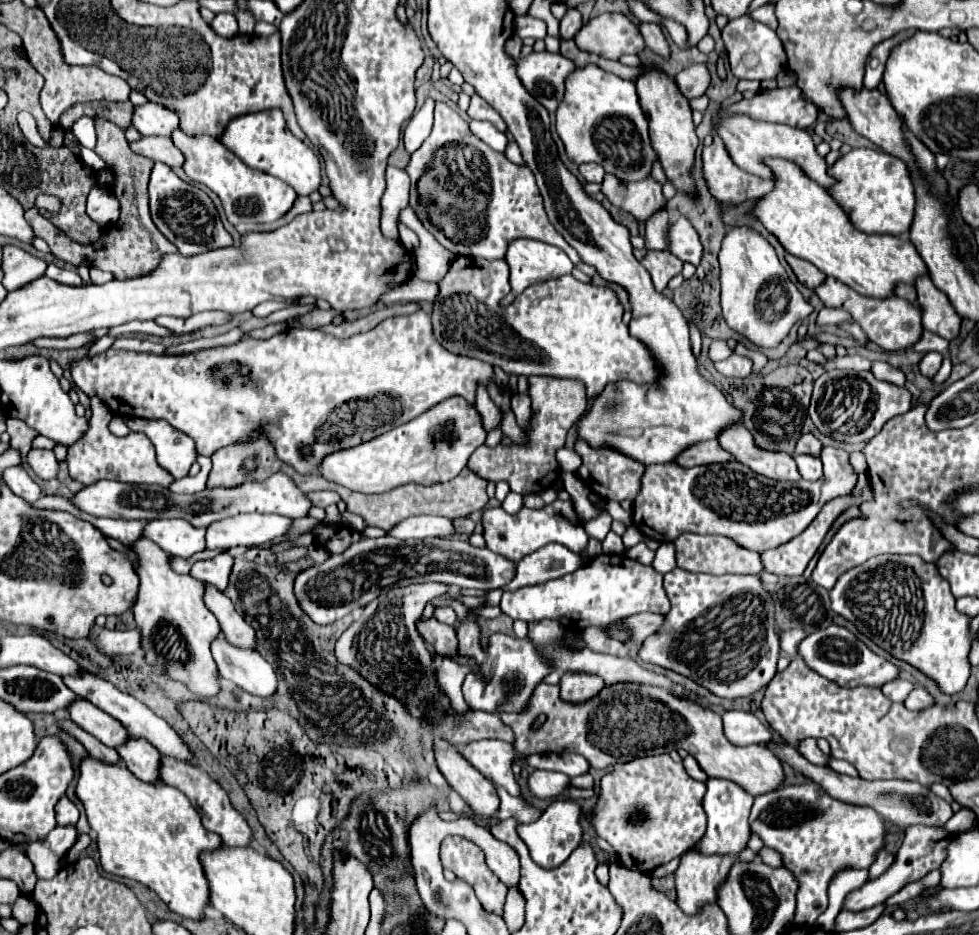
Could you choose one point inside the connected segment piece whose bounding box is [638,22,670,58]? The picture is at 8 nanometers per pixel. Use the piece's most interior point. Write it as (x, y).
(652, 33)

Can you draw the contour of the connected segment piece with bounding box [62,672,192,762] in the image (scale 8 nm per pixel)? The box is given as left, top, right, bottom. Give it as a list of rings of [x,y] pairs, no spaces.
[[[90,672],[70,674],[70,676],[64,676],[62,680],[64,680],[64,684],[66,684],[76,696],[80,696],[80,698],[92,702],[96,708],[100,708],[102,712],[110,714],[110,716],[116,718],[118,722],[122,722],[122,726],[128,730],[128,734],[134,734],[134,736],[138,736],[138,738],[146,738],[152,746],[158,748],[160,754],[170,754],[170,756],[174,756],[174,758],[178,758],[178,760],[186,760],[186,762],[192,760],[192,758],[190,758],[190,750],[186,750],[186,744],[182,742],[182,738],[178,738],[178,734],[168,726],[166,720],[162,720],[162,718],[158,718],[156,714],[152,714],[152,712],[148,710],[148,706],[142,706],[142,702],[138,702],[138,700],[132,698],[130,694],[120,692],[114,684],[110,684],[110,682],[106,682],[106,680],[98,678],[98,676],[94,676],[94,674],[90,674]]]

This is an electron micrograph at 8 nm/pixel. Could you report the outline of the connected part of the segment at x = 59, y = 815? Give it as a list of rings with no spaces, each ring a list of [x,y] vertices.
[[[64,796],[56,804],[56,822],[58,826],[74,826],[78,822],[78,808]]]

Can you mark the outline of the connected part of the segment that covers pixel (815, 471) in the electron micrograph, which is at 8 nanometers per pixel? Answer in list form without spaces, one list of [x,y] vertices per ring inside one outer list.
[[[796,454],[794,460],[796,460],[798,470],[800,470],[804,480],[818,480],[822,476],[822,462],[820,462],[820,458],[806,456],[806,454],[802,454],[802,456]]]

